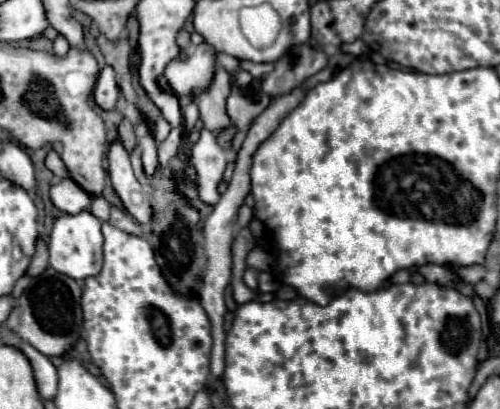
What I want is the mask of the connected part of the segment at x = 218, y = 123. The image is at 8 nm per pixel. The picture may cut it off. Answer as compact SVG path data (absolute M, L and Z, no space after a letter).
M219 66L215 72L211 88L197 98L201 120L203 120L205 128L211 130L213 134L221 134L225 128L229 128L233 124L229 114L227 114L227 108L225 108L225 102L231 94L231 88L233 86L231 86L229 74Z

